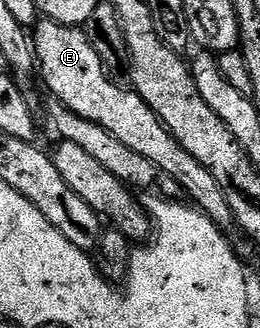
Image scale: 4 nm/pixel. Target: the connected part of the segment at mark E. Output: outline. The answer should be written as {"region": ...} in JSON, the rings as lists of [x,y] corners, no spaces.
{"region":[[[43,18],[33,28],[32,34],[40,79],[46,82],[47,89],[54,94],[57,102],[80,117],[108,129],[112,137],[130,146],[134,152],[148,157],[148,161],[159,167],[163,175],[172,177],[178,183],[185,198],[203,211],[216,226],[223,229],[235,226],[232,205],[228,205],[228,197],[224,189],[220,189],[220,181],[216,181],[216,177],[212,177],[212,173],[208,173],[208,169],[204,169],[204,165],[200,165],[200,161],[196,161],[196,157],[192,157],[184,145],[176,142],[174,134],[158,120],[154,110],[133,89],[122,88],[110,80],[111,72],[102,63],[81,26],[69,27],[67,23]]]}

